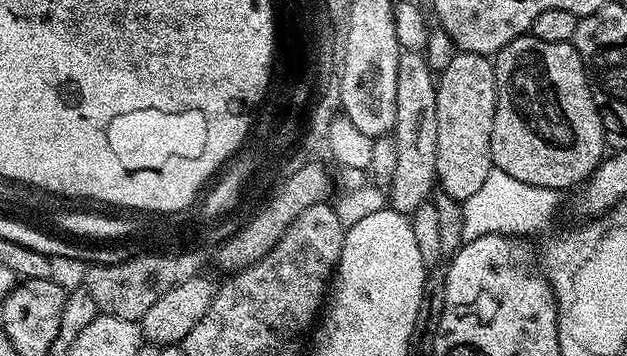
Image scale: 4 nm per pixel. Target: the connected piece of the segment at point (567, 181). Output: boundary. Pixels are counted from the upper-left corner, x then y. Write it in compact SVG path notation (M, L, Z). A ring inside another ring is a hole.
M525 35L506 43L495 54L494 64L496 106L494 127L490 131L493 166L534 187L563 191L583 185L606 156L606 138L600 112L592 98L592 87L588 84L588 72L571 41L546 43L546 39Z

